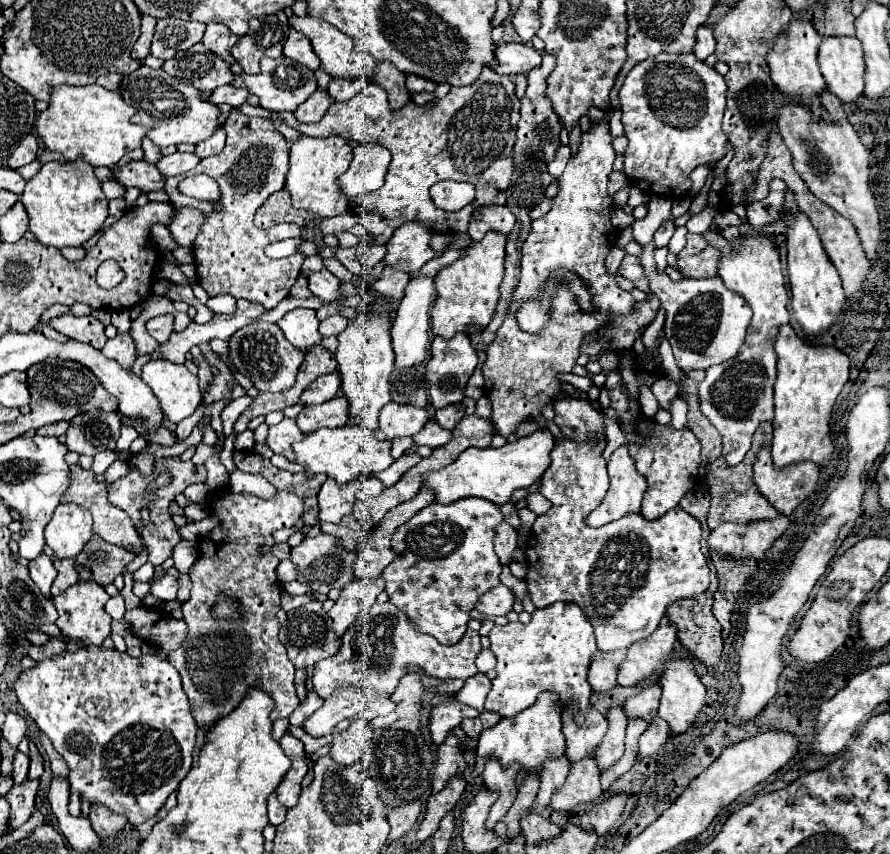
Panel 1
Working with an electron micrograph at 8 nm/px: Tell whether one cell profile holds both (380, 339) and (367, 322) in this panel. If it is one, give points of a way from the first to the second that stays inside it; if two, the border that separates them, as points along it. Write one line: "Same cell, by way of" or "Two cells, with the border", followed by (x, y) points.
Same cell, by way of (374, 330)

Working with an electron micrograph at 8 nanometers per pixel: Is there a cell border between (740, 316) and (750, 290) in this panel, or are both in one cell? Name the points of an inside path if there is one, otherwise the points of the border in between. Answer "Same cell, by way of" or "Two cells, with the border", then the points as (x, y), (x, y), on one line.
Two cells, with the border (715, 365), (725, 363), (738, 354), (740, 347), (744, 344), (753, 315), (746, 300), (735, 291), (730, 291), (724, 285), (722, 278), (716, 275)

